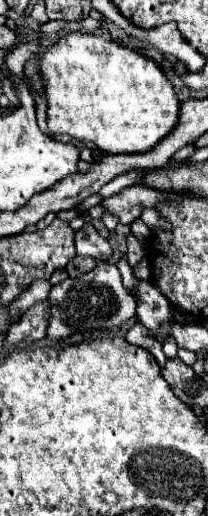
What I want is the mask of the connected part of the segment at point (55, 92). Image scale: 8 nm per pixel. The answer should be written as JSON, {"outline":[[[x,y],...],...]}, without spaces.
{"outline":[[[73,31],[41,53],[37,61],[47,101],[47,127],[55,135],[67,133],[81,141],[93,141],[105,153],[145,153],[175,127],[181,103],[173,85],[153,59],[143,57],[141,51],[129,45]]]}

